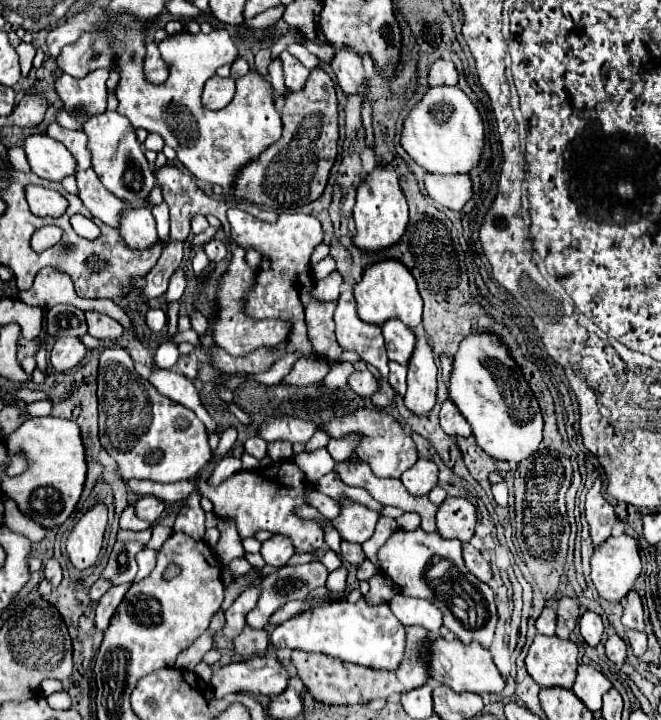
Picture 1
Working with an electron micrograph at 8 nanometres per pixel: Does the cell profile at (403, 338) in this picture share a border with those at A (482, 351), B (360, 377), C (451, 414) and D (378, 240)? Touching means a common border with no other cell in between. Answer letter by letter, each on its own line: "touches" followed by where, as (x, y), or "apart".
A: apart
B: apart
C: apart
D: apart

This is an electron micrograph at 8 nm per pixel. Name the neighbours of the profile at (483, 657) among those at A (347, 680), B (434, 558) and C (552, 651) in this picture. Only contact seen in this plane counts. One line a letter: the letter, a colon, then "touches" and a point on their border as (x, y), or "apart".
A: touches (427, 663)
B: touches (471, 642)
C: apart

